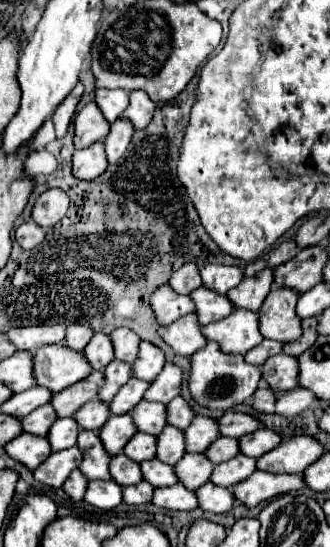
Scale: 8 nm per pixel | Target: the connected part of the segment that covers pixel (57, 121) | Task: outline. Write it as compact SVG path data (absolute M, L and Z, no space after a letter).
M78 83L78 85L74 87L74 91L68 95L68 99L66 99L66 101L56 109L56 113L52 115L52 121L54 121L54 127L56 127L56 137L58 137L58 139L62 139L62 137L66 135L68 125L70 125L70 119L72 119L72 115L74 115L74 111L76 111L76 105L78 105L82 93L84 93L84 85Z

